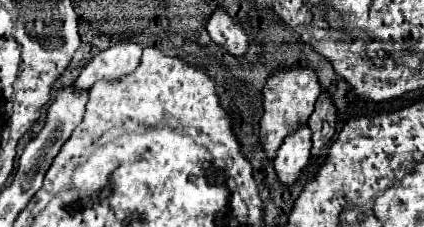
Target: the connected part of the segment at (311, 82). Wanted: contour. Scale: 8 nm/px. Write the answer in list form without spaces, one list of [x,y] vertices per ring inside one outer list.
[[[291,69],[291,71],[277,71],[263,89],[263,115],[259,119],[259,143],[265,149],[269,159],[275,159],[275,153],[283,139],[297,131],[301,125],[307,123],[317,97],[321,95],[319,81],[313,71],[309,69]]]

